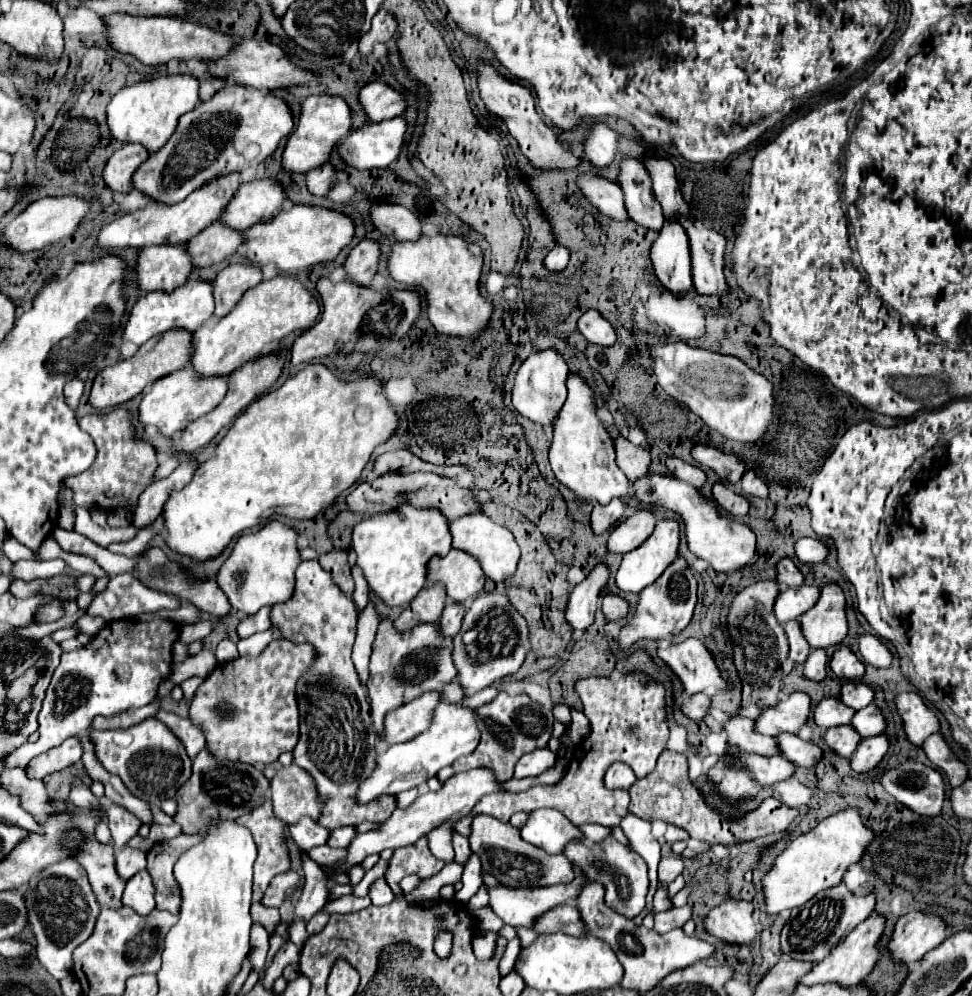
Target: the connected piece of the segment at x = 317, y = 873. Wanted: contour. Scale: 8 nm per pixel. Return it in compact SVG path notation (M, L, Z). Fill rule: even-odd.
M302 857L302 861L304 861L306 881L304 881L304 887L302 887L302 897L294 905L294 913L292 913L292 919L288 921L288 929L298 919L308 923L310 917L316 915L326 905L328 885L322 885L322 867L314 861L306 861L306 857Z

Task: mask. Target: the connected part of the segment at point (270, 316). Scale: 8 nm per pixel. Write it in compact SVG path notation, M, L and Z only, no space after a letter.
M278 275L270 281L264 281L242 295L236 307L222 317L212 329L204 325L198 333L192 333L192 357L190 365L198 377L228 377L234 369L262 355L264 347L284 339L286 335L308 329L316 323L320 307L314 295L296 277Z

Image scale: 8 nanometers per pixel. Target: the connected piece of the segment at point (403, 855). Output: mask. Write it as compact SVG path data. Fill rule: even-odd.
M418 841L406 849L396 849L390 865L386 869L388 883L392 883L392 889L398 897L402 897L402 889L398 887L400 879L408 875L419 875L422 879L427 879L436 875L445 863L436 859L430 849L428 841Z

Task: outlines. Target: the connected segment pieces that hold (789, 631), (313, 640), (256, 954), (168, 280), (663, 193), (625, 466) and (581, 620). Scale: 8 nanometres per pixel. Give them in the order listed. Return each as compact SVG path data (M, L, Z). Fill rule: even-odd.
M788 621L784 623L784 633L788 637L788 643L790 643L790 653L788 653L788 659L796 665L804 663L808 653L810 653L810 647L806 645L806 639L802 637L802 629L798 629L798 621Z
M312 559L312 561L302 561L298 565L294 595L286 603L272 605L270 621L272 627L278 627L282 631L282 639L288 639L298 645L310 643L316 651L316 659L312 667L296 683L296 697L298 697L298 711L300 711L300 739L292 753L294 753L294 763L306 769L314 777L314 781L318 781L318 791L326 801L318 823L326 829L336 829L344 825L356 825L362 821L370 821L370 823L386 821L386 817L390 817L390 813L396 809L394 797L378 797L378 801L370 801L370 805L354 805L354 801L350 801L350 797L354 797L354 789L358 789L358 781L362 781L362 777L366 777L366 773L374 769L376 739L378 739L370 721L370 705L368 705L366 691L358 681L354 663L350 659L354 637L356 637L356 621L358 621L356 605L338 589L338 585L320 567L320 563Z
M254 923L252 925L252 955L250 955L250 959L252 959L252 969L256 969L256 971L262 971L262 967L264 967L264 959L266 959L266 953L268 953L268 933L266 933L266 929L260 925L260 923Z
M184 245L144 247L138 253L136 283L142 291L170 293L186 283L192 269Z
M650 155L648 159L642 161L642 165L646 167L652 179L652 191L654 191L654 197L660 201L664 215L670 219L676 219L674 217L676 213L690 213L688 203L682 199L672 163L664 157Z
M626 437L614 439L616 449L616 465L630 477L630 481L636 481L638 477L644 477L650 467L650 455L642 449L632 445Z
M596 565L594 571L570 593L564 613L566 623L572 627L572 631L586 631L592 625L600 601L600 589L606 585L606 579L608 579L606 565Z

